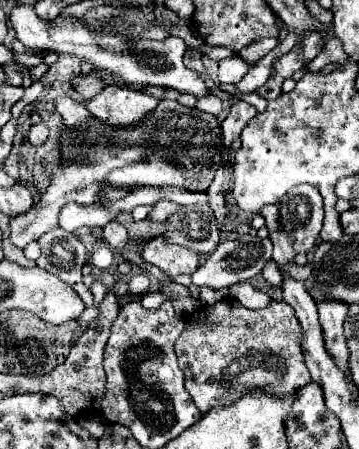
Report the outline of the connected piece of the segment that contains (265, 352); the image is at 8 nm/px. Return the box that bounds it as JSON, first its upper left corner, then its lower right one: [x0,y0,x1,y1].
[175,298,311,416]

